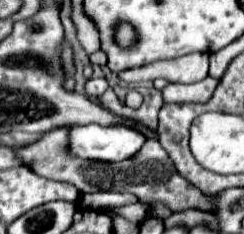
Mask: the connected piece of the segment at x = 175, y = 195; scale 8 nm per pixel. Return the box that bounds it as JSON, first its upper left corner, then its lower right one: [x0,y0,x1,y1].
[19,128,211,212]

